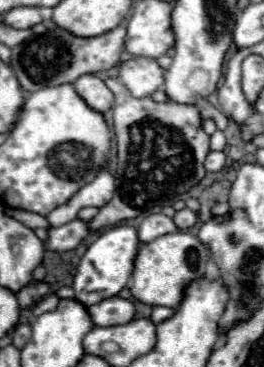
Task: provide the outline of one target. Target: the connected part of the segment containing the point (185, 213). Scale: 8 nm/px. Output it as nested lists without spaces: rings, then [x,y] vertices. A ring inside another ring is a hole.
[[[185,207],[185,209],[181,209],[181,211],[177,211],[177,213],[175,213],[173,221],[175,221],[177,229],[187,231],[187,229],[191,229],[191,227],[199,221],[199,213],[193,213],[191,209],[187,209],[187,207]]]

